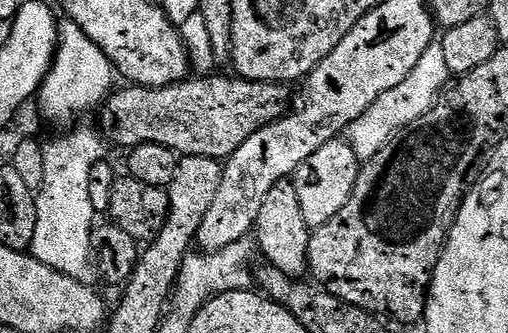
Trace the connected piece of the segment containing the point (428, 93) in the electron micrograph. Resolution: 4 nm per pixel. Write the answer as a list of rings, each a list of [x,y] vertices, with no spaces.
[[[435,42],[427,46],[427,50],[423,50],[423,58],[419,58],[419,62],[415,62],[415,66],[409,69],[407,78],[403,78],[395,90],[379,94],[379,98],[375,98],[375,102],[371,102],[371,106],[367,106],[367,110],[363,110],[363,114],[359,114],[359,118],[349,124],[347,139],[358,160],[364,161],[378,154],[400,128],[405,128],[430,112],[437,102],[437,95],[450,79],[451,73],[447,70],[441,43]]]

